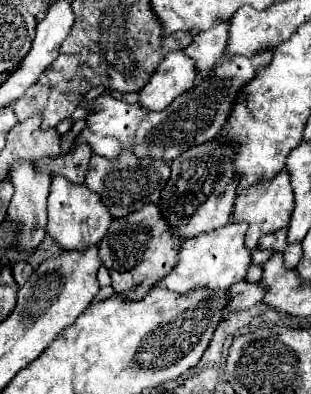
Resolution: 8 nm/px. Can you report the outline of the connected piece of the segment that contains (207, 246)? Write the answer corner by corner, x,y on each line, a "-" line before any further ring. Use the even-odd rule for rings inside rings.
230,223
220,229
214,229
212,233
202,233
200,237
192,237
192,241
184,241
180,247
178,263
154,287
164,287
176,291
178,295
186,295
188,291
202,287
210,291
228,289
236,281
242,281
242,277
250,267
250,255
252,255
252,251
244,247
246,229
248,223

